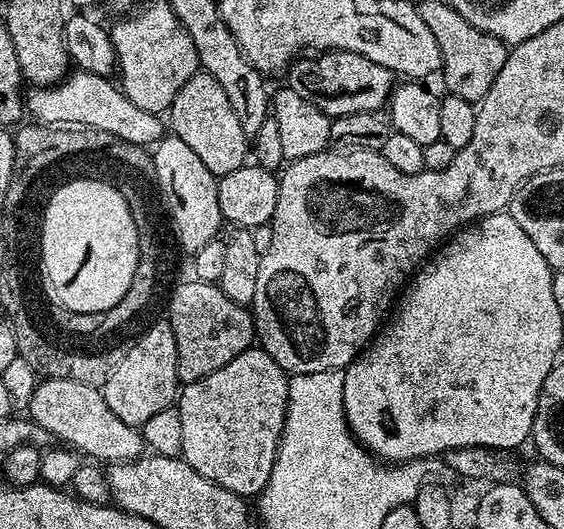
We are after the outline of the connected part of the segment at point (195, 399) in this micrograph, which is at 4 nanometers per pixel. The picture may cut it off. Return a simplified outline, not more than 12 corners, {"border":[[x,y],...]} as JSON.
{"border":[[260,346],[184,385],[181,459],[269,485],[289,376]]}

